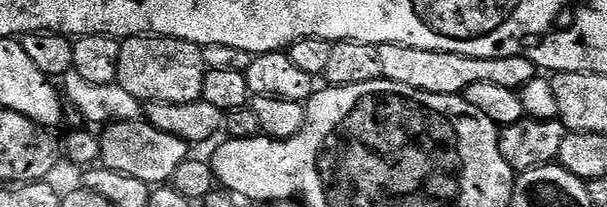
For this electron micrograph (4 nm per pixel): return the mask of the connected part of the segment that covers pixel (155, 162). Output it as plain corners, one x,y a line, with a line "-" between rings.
146,119
117,121
102,129
99,136
102,167
117,170
117,174
129,174
129,178
141,178
152,186
171,182
177,168
189,158
189,144
173,134
155,129

